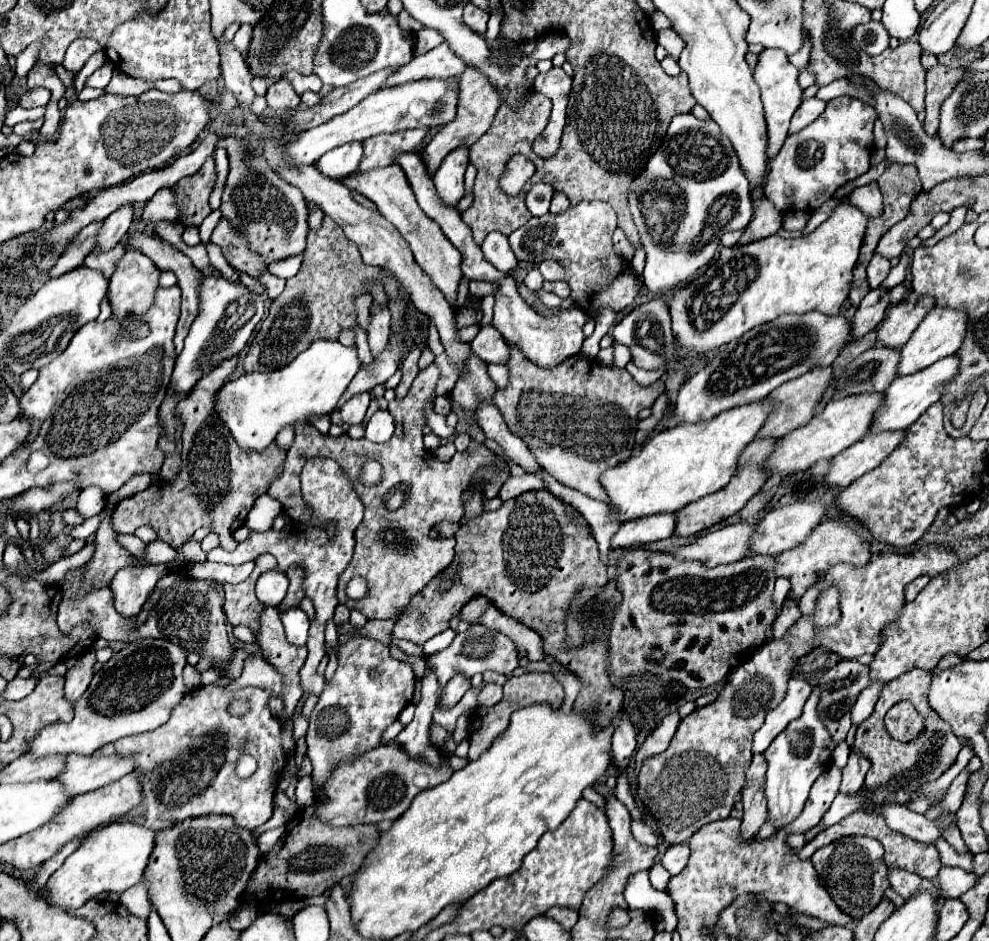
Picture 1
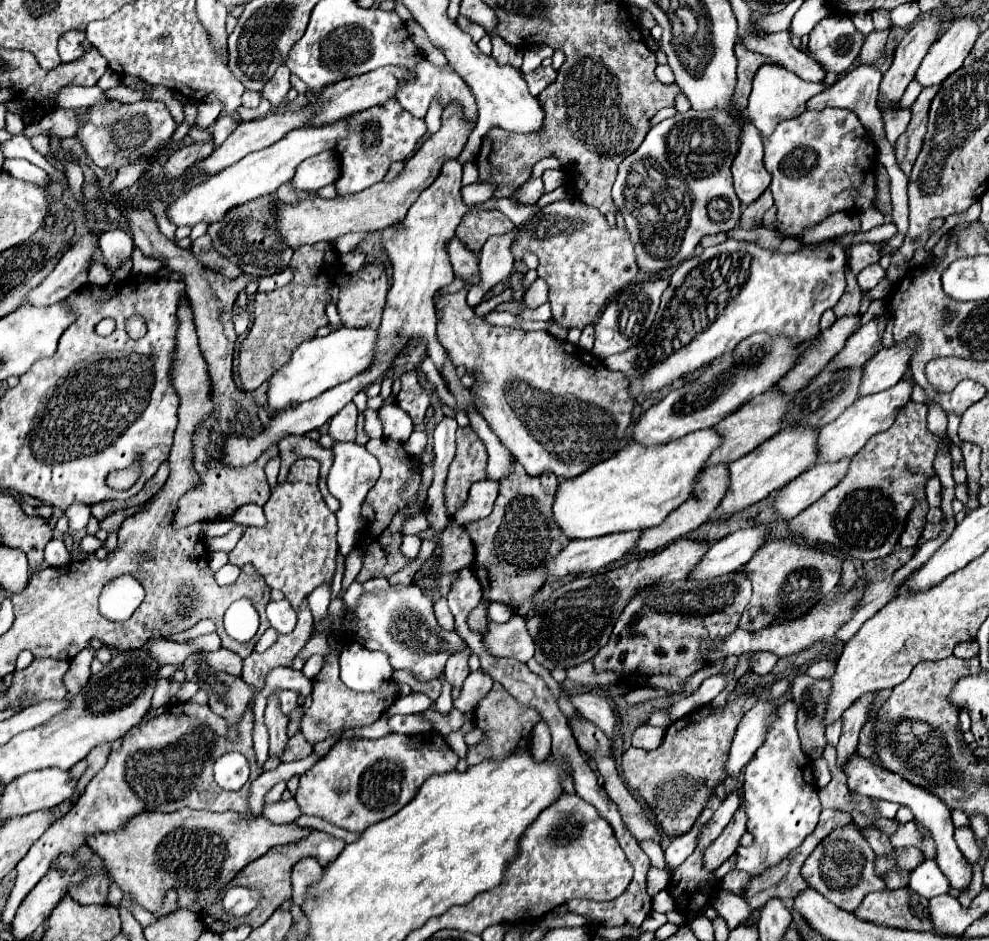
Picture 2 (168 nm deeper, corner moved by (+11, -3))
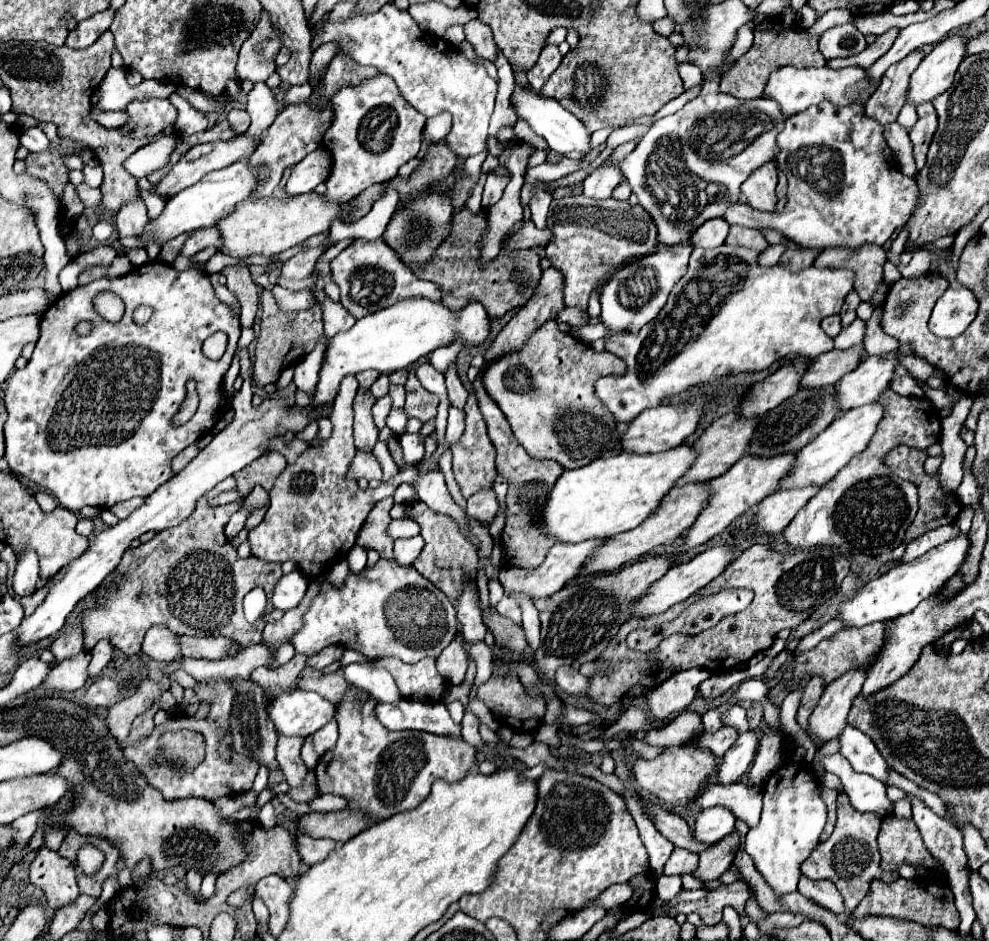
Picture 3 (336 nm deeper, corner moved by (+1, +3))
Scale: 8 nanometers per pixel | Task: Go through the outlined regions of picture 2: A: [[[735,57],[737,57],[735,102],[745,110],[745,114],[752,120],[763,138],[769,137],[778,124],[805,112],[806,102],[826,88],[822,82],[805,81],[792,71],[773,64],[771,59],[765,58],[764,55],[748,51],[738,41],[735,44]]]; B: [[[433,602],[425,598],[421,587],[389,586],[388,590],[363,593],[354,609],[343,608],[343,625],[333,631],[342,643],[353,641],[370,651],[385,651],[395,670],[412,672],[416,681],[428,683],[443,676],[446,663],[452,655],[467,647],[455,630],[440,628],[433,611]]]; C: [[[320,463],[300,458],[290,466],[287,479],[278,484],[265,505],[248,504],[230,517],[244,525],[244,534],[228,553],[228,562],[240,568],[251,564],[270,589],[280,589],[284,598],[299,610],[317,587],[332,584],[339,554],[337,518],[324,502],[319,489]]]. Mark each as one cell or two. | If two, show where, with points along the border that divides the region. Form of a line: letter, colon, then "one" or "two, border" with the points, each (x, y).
A: two, border (772, 63), (764, 63), (755, 71), (744, 109)
B: one
C: two, border (263, 506), (265, 523), (259, 527), (254, 525), (246, 526)

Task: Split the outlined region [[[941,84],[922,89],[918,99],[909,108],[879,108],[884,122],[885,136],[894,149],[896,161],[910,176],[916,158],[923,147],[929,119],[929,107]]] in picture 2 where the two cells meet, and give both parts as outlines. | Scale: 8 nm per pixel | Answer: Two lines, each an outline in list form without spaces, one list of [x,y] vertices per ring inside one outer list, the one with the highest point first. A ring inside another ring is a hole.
[[[937,84],[922,89],[918,99],[909,107],[912,111],[912,120],[907,127],[908,129],[898,137],[896,146],[893,148],[898,166],[907,176],[911,175],[916,158],[922,150],[927,132],[929,107],[940,86],[941,84]]]
[[[901,107],[879,108],[878,110],[883,118],[886,139],[894,148],[898,137],[908,129],[907,127],[912,120],[912,111],[909,108]]]

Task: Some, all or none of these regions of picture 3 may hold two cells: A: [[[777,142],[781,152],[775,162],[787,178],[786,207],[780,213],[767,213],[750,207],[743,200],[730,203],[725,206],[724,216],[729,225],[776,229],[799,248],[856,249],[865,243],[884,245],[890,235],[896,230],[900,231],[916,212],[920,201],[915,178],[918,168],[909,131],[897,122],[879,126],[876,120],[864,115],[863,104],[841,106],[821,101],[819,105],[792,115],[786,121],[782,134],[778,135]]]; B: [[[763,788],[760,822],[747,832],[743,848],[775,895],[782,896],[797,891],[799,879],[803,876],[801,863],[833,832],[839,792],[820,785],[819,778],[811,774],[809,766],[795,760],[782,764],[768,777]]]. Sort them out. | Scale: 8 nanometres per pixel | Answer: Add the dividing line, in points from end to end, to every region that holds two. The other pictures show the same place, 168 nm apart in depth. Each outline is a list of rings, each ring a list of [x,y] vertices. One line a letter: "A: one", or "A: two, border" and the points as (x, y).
A: two, border (884, 127), (882, 135), (892, 152), (896, 164), (905, 174), (914, 177)
B: two, border (820, 785), (818, 793), (826, 808), (826, 820), (818, 839), (819, 842)

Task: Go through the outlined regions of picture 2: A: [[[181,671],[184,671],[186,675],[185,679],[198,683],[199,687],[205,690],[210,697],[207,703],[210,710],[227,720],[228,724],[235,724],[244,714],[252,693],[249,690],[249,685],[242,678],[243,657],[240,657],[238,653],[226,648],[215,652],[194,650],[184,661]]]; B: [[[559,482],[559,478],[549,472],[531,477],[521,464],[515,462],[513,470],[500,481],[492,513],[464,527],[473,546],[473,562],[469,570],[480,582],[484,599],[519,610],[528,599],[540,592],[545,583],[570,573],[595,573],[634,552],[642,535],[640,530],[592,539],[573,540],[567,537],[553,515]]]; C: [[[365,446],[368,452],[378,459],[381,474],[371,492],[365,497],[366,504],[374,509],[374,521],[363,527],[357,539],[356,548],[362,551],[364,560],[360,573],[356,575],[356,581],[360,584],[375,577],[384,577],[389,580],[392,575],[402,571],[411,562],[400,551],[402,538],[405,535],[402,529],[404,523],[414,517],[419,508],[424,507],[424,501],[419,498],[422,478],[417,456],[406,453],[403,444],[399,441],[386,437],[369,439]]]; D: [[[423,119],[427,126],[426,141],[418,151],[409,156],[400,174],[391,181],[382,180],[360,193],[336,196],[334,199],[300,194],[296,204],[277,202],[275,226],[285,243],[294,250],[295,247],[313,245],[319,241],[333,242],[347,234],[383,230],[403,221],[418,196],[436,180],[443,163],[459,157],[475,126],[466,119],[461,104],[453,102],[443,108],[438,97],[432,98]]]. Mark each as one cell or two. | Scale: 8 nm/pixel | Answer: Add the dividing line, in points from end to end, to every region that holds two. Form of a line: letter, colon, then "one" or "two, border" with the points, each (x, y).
A: two, border (204, 651), (200, 656), (210, 665), (241, 677)
B: two, border (572, 540), (547, 565), (547, 581)
C: one
D: two, border (443, 108), (439, 128), (427, 136)

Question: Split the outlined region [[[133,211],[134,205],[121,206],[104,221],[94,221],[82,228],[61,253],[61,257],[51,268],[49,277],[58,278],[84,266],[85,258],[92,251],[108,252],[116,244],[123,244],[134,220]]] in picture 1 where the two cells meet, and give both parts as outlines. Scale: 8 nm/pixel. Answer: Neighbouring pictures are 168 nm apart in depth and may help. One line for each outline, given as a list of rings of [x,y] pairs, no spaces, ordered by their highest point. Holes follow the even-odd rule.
[[[134,205],[121,206],[107,216],[96,236],[94,252],[115,248],[116,244],[124,243],[128,230],[134,220]]]
[[[94,221],[82,228],[61,253],[61,257],[51,268],[49,277],[58,278],[67,272],[71,272],[71,270],[84,266],[85,258],[94,251],[96,236],[98,236],[102,226],[103,221]]]

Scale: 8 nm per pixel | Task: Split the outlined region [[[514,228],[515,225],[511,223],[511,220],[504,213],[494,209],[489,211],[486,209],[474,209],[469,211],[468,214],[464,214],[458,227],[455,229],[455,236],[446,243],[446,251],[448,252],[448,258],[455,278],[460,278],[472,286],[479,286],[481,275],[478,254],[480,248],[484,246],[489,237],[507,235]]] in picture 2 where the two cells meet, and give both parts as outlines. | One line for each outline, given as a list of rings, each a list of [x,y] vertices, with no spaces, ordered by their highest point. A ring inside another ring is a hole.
[[[474,209],[464,214],[455,229],[455,236],[466,248],[479,254],[480,248],[492,236],[507,235],[514,230],[511,220],[494,209]]]
[[[456,236],[446,243],[446,251],[455,278],[460,278],[472,286],[479,286],[481,275],[478,255],[468,250],[466,245]]]

